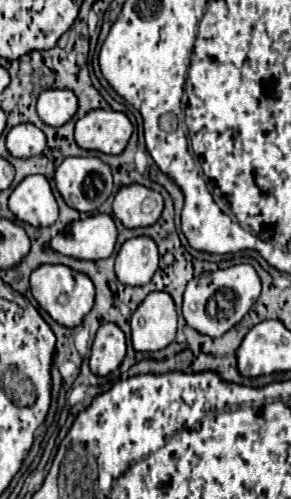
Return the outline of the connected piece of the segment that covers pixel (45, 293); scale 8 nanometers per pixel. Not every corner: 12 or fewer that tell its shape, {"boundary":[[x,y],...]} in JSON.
{"boundary":[[62,264],[30,276],[38,304],[74,328],[94,306],[94,284]]}

